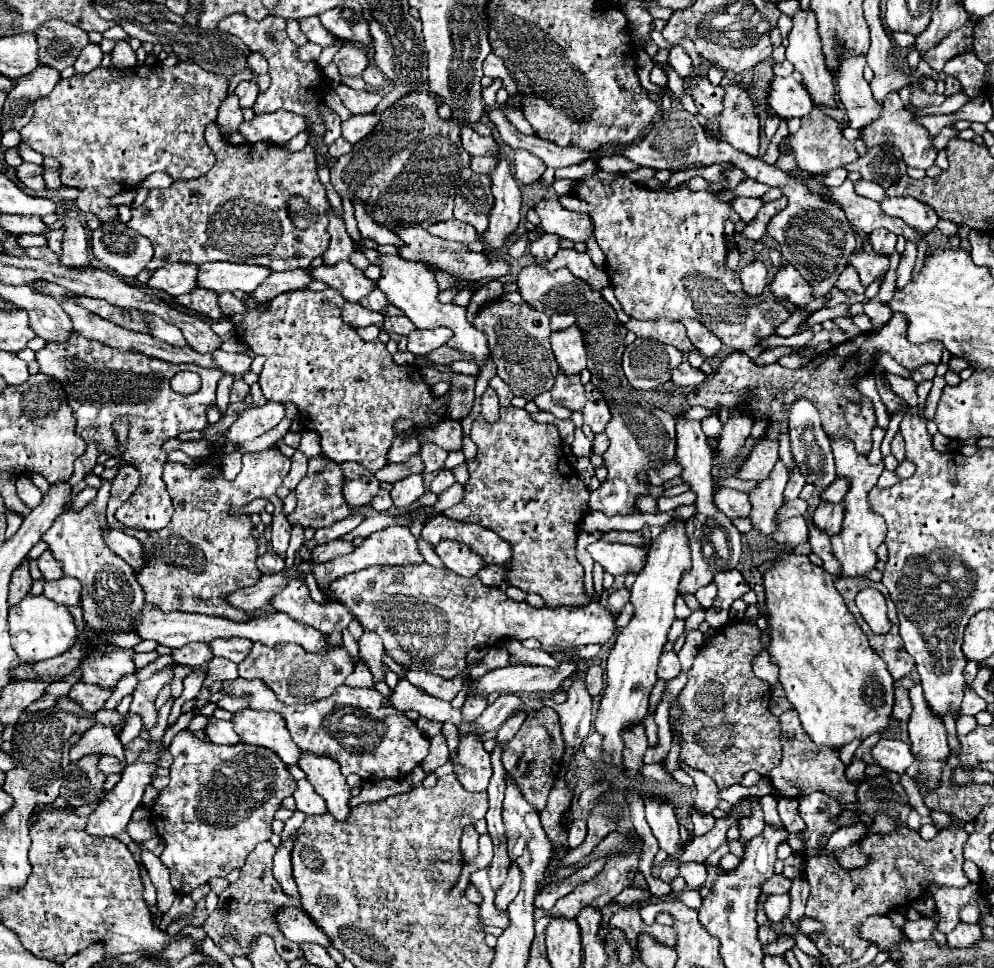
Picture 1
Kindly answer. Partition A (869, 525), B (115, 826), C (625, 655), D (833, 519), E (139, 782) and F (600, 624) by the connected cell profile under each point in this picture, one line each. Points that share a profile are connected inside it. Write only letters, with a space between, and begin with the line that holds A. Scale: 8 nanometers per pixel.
A
B E
C
D
F

